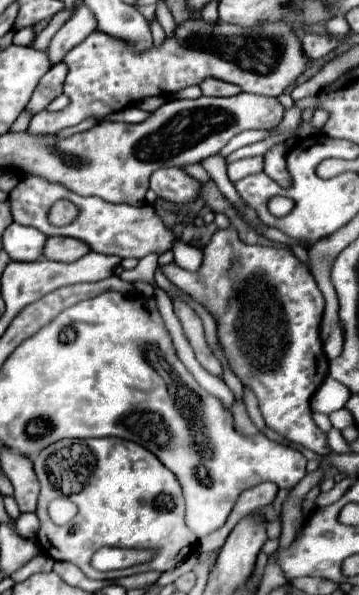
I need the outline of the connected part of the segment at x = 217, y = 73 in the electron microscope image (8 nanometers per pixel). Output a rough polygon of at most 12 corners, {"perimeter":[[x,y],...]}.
{"perimeter":[[187,18],[137,52],[93,30],[33,134],[209,76],[279,96],[313,60],[283,20]]}

